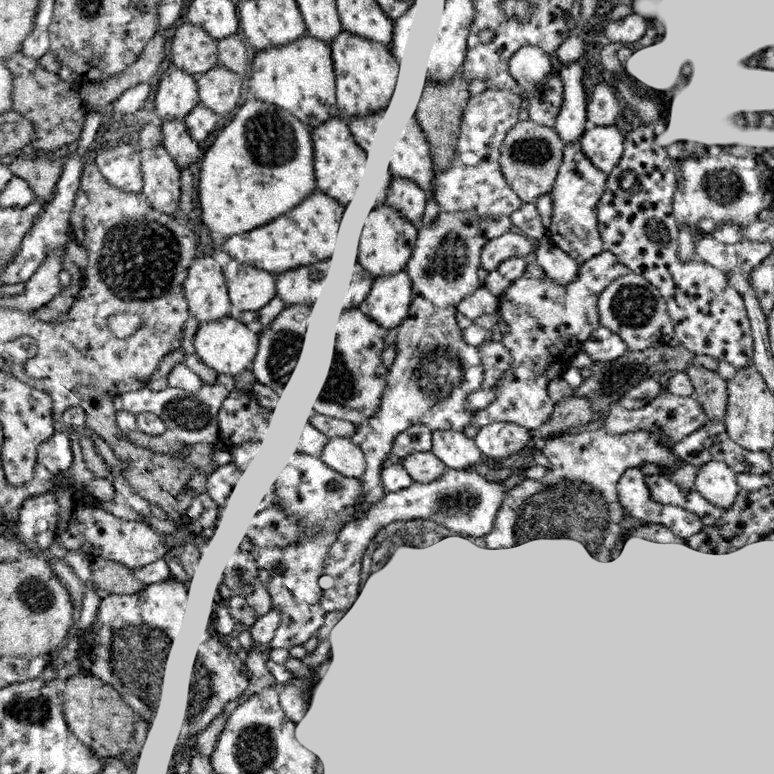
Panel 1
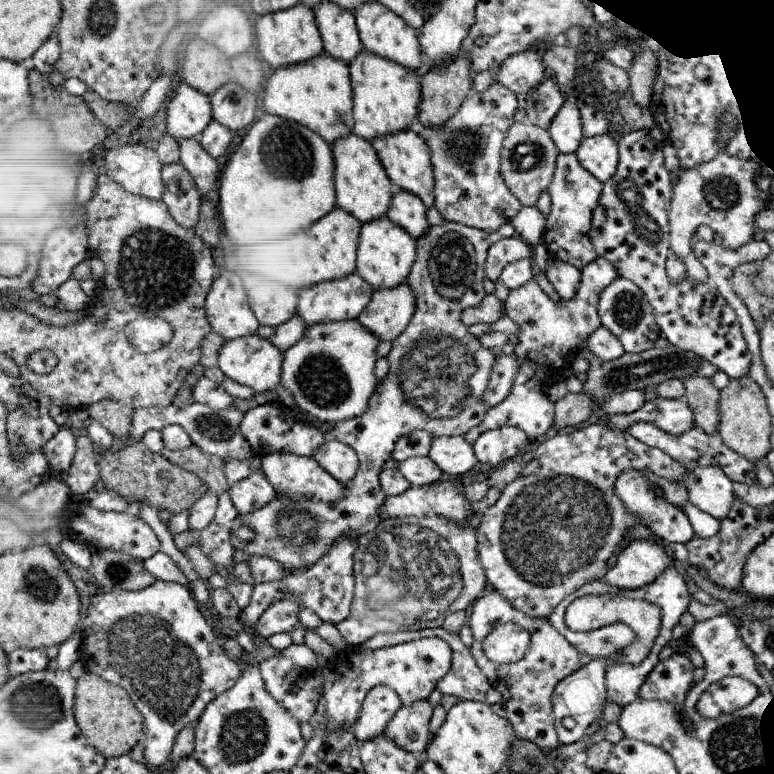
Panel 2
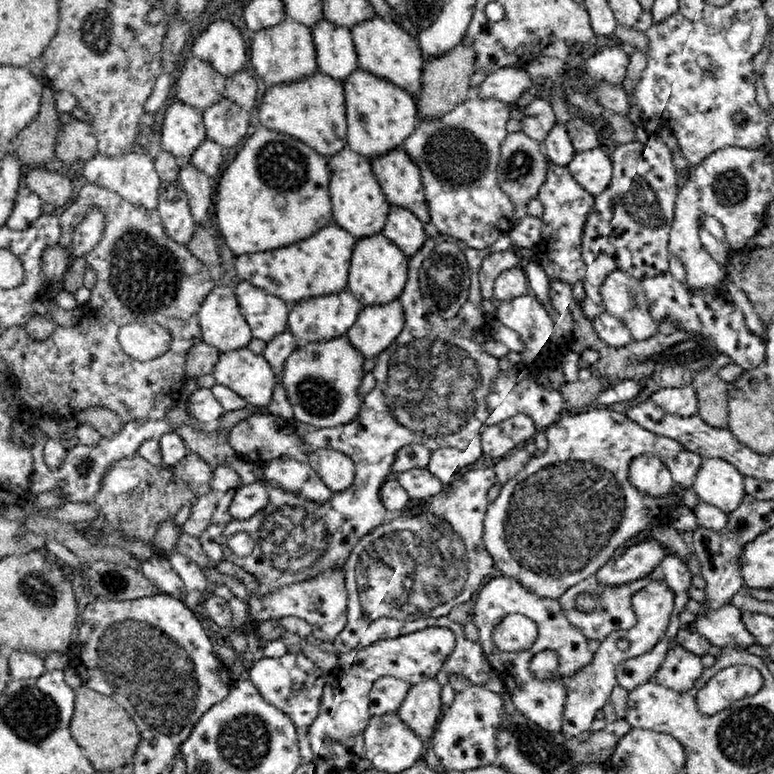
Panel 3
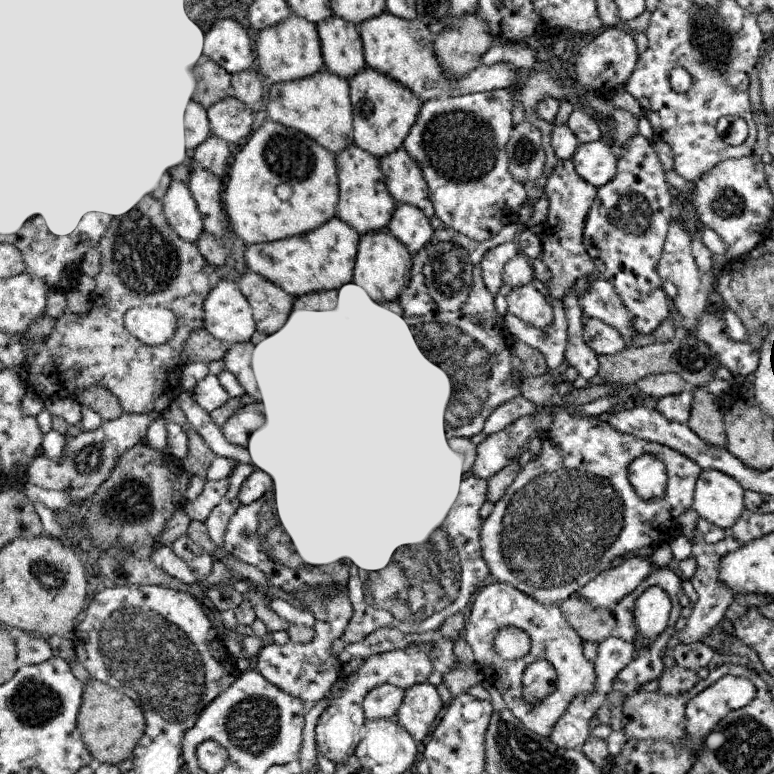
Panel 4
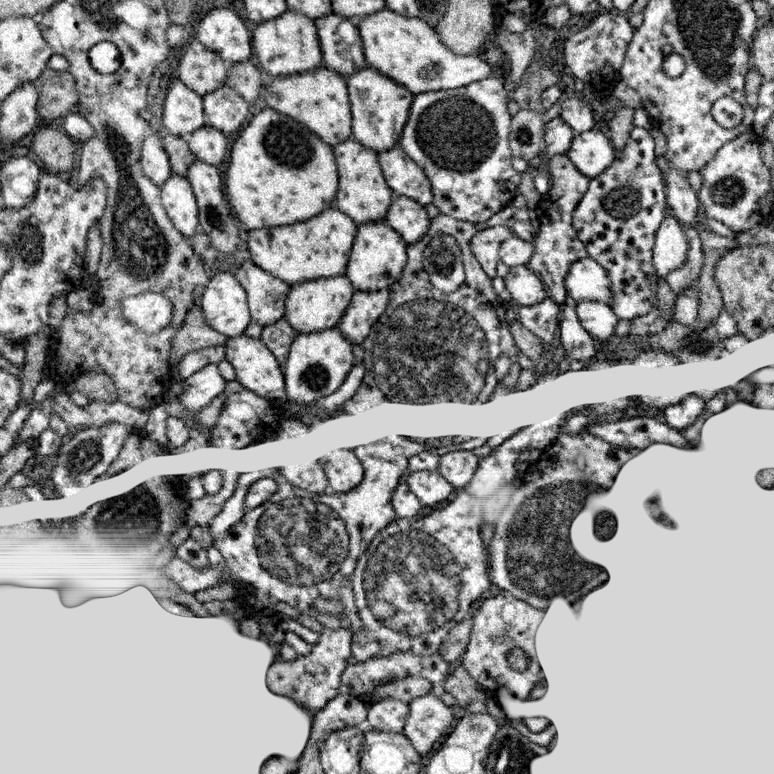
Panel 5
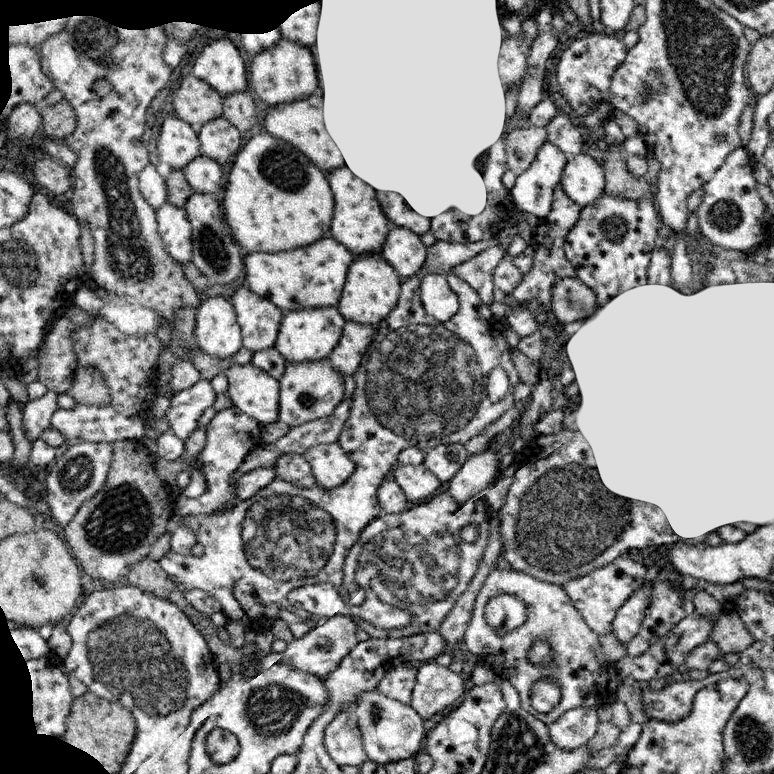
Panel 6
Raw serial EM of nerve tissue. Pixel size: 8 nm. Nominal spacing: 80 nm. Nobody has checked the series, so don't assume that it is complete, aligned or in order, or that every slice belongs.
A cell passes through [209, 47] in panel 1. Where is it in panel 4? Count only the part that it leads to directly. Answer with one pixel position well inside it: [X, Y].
[206, 81]

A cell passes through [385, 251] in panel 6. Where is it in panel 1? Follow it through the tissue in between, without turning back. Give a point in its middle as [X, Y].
[405, 195]

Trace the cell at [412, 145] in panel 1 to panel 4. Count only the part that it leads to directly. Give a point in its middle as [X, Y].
[407, 183]

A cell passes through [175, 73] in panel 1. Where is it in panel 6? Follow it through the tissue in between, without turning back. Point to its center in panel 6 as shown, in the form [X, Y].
[178, 144]

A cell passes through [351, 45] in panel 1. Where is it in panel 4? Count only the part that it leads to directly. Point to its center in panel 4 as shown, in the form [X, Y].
[385, 110]

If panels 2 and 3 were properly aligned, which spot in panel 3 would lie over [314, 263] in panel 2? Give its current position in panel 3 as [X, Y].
[309, 274]

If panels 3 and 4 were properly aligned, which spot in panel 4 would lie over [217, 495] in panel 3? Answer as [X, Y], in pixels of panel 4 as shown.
[222, 484]

